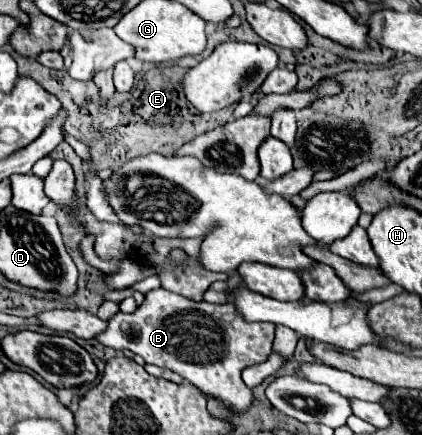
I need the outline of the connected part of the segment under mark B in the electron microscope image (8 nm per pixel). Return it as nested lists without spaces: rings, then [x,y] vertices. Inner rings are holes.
[[[152,290],[142,306],[132,314],[118,312],[108,322],[108,328],[96,340],[108,348],[132,350],[148,364],[156,364],[180,374],[202,392],[220,398],[236,412],[252,404],[252,390],[240,378],[246,366],[260,364],[268,358],[274,342],[274,324],[246,322],[232,304],[194,302],[168,290]]]

